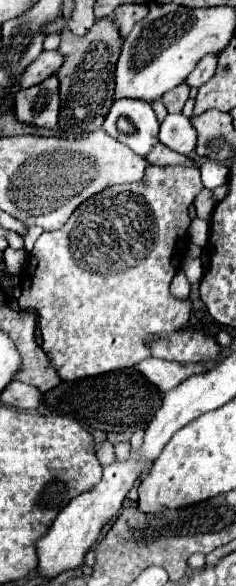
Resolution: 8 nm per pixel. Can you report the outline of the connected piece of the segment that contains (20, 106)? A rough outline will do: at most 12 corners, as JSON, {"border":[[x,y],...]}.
{"border":[[56,75],[16,93],[16,119],[40,129],[58,123]]}

